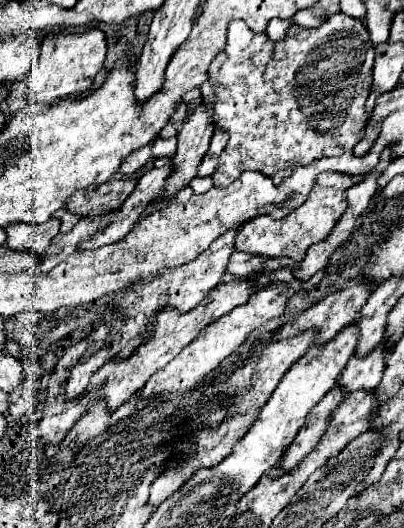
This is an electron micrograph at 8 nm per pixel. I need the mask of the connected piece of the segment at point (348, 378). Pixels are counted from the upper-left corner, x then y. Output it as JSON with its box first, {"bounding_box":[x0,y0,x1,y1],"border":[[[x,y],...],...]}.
{"bounding_box":[337,346,387,394],"border":[[[377,346],[369,358],[351,358],[341,372],[341,378],[337,380],[337,386],[345,392],[351,394],[355,390],[373,390],[377,388],[377,382],[381,380],[381,374],[385,370],[385,358],[387,350],[385,346]]]}

